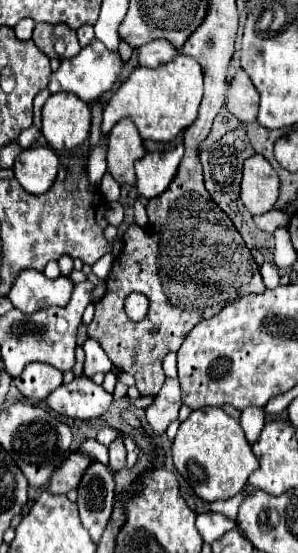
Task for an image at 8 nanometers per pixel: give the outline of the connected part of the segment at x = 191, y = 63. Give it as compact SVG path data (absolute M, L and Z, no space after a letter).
M177 55L167 65L161 67L135 67L133 73L113 91L103 109L103 135L121 119L131 119L139 129L143 139L153 141L173 141L181 131L195 123L199 103L203 97L203 75L195 59L187 55Z

